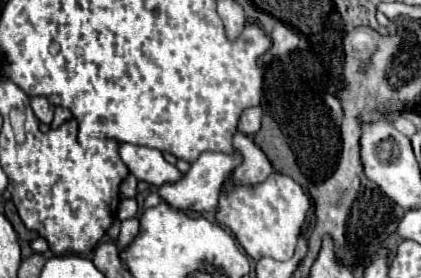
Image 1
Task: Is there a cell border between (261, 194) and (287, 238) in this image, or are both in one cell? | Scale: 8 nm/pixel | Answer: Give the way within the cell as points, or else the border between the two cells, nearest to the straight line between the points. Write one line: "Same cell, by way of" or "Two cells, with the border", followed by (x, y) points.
Same cell, by way of (271, 199), (279, 209)

